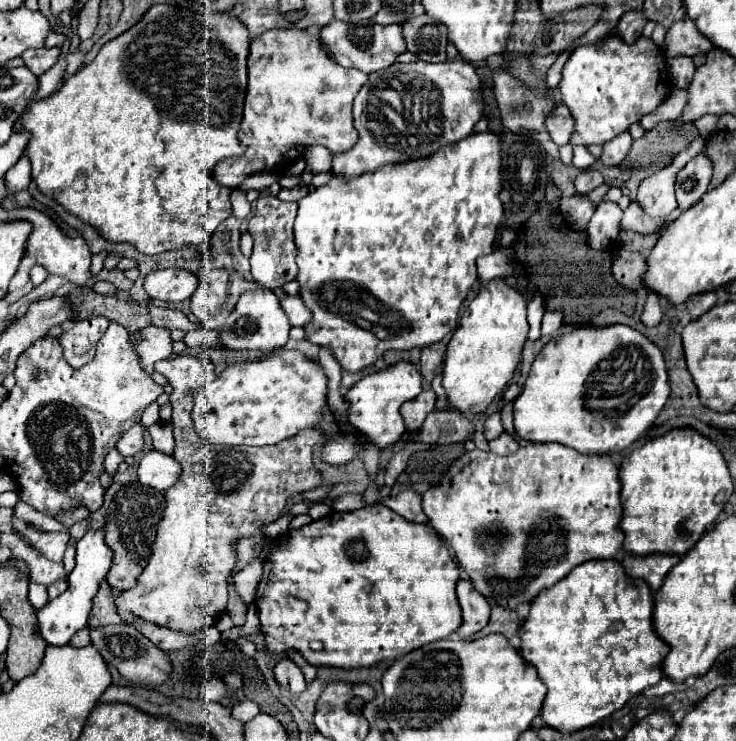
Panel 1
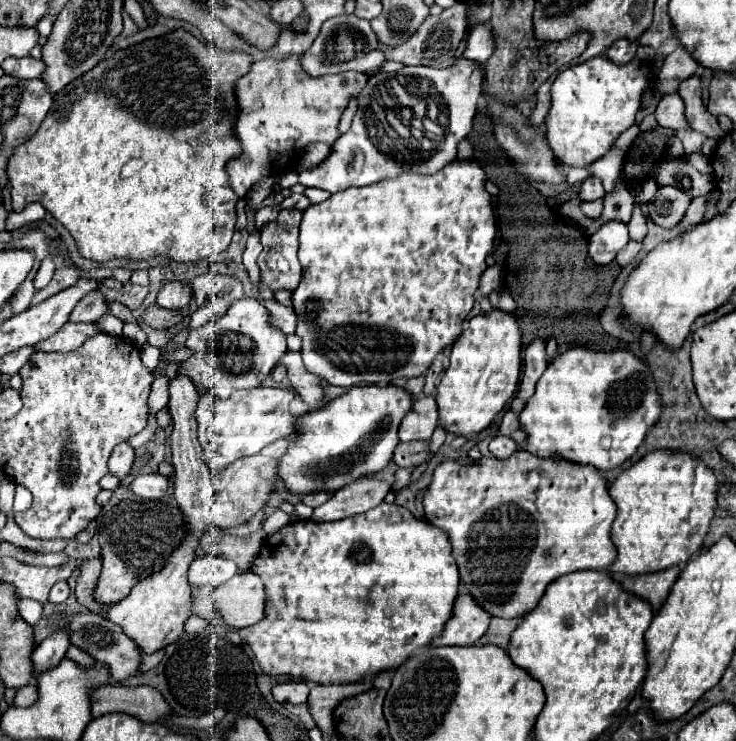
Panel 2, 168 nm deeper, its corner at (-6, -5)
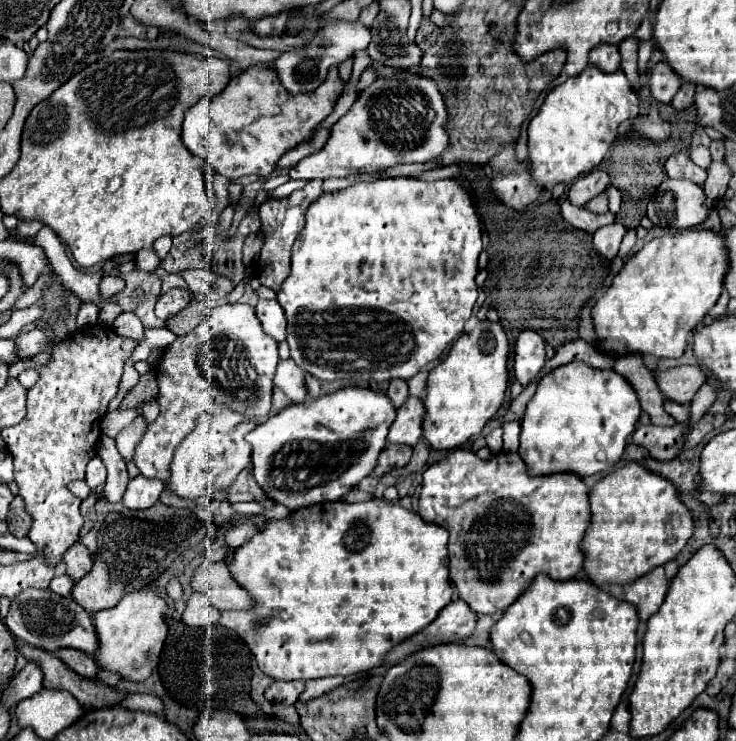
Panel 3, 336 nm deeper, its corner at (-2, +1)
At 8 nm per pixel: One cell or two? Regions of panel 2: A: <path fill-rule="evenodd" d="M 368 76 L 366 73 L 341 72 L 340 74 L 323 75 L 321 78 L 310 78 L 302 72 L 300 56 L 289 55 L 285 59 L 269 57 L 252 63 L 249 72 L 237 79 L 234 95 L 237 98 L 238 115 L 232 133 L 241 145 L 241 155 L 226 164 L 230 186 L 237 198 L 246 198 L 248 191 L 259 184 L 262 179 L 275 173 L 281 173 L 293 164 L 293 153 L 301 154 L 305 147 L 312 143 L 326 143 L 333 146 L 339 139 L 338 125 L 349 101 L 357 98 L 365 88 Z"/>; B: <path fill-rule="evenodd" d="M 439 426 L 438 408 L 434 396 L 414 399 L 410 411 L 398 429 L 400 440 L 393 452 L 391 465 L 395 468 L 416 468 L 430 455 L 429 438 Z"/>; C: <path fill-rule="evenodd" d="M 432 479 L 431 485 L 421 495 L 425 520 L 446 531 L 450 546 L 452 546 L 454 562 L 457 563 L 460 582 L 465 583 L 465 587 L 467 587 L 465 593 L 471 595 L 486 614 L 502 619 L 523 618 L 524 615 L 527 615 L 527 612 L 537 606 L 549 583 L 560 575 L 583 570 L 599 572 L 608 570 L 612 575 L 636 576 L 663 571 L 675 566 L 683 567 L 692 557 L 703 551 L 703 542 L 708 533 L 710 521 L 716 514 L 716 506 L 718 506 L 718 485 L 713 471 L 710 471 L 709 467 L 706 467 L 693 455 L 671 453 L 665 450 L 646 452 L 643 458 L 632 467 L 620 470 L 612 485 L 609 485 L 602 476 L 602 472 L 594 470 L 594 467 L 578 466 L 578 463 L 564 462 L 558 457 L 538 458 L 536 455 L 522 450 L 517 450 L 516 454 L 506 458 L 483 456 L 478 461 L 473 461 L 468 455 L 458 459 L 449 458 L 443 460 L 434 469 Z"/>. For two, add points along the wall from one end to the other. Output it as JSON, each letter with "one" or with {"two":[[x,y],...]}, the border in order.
{"A":"one","B":{"two":[[428,440],[415,439],[400,442]]},"C":{"two":[[609,485],[608,494],[616,511],[610,525],[610,539],[616,556],[608,569]]}}

